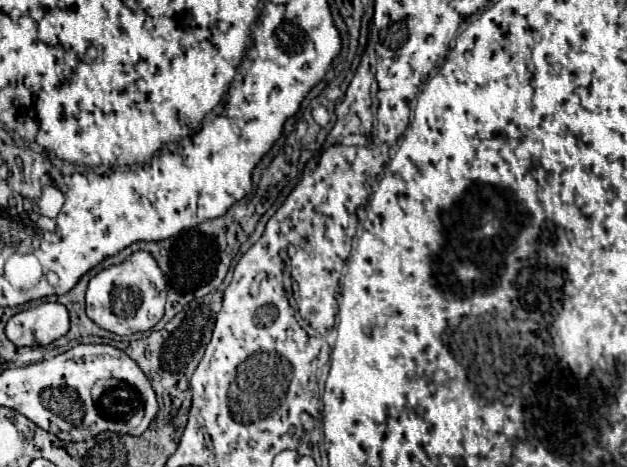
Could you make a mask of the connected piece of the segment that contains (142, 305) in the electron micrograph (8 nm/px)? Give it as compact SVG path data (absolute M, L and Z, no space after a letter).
M139 250L125 262L101 270L87 288L87 316L113 334L133 334L153 328L165 310L167 282L151 252Z

